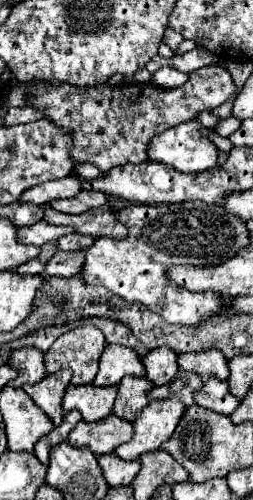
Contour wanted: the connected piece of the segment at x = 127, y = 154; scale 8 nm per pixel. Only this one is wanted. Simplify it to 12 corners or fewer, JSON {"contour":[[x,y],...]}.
{"contour":[[225,67],[185,85],[33,83],[29,101],[65,131],[71,159],[103,173],[147,161],[149,139],[219,107]]}

